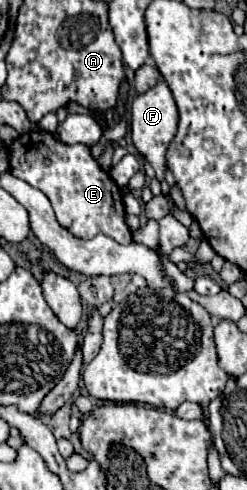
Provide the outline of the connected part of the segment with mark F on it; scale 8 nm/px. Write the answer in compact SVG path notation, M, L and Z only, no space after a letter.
M160 78L156 86L152 86L146 94L136 96L136 100L132 102L132 120L130 120L130 134L132 134L132 142L138 150L138 154L142 154L156 170L156 178L160 178L160 182L164 180L164 152L166 146L172 142L174 134L176 134L176 126L178 126L178 110L176 110L176 102L172 98L170 88L164 84L164 80Z

